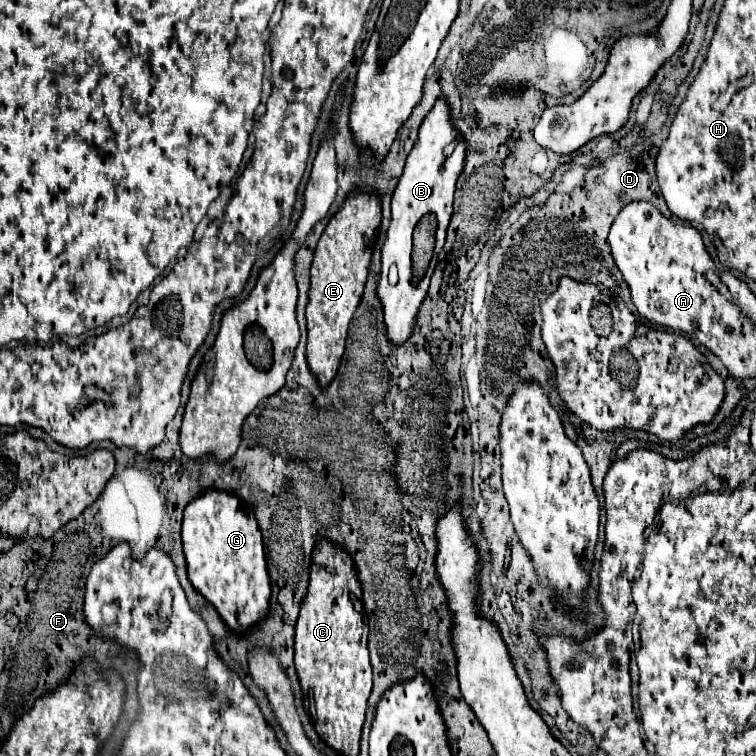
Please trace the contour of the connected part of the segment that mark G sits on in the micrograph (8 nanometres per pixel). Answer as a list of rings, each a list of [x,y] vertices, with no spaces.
[[[202,490],[184,510],[182,544],[188,562],[188,578],[194,588],[212,602],[234,632],[246,632],[268,612],[270,580],[264,540],[252,510],[240,510],[244,502],[226,490]]]

